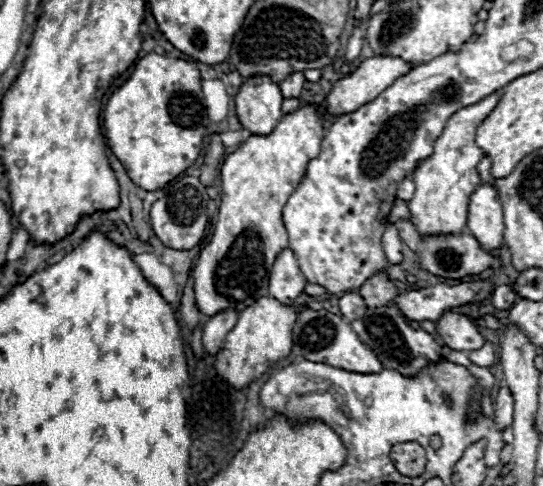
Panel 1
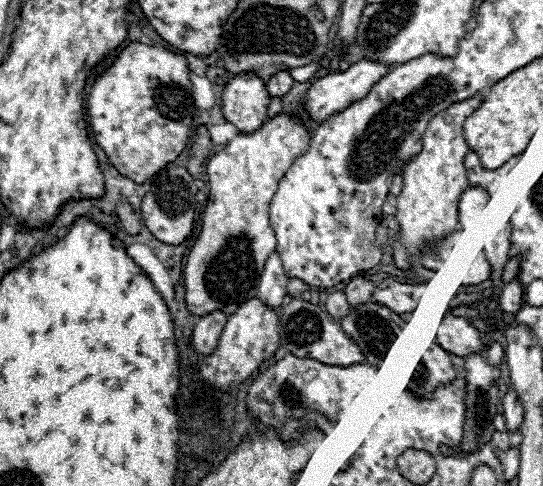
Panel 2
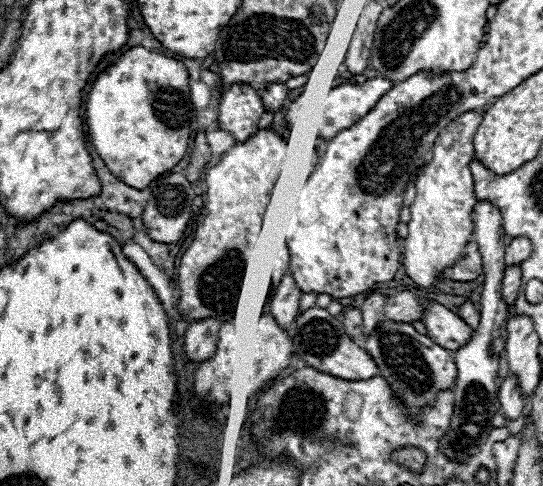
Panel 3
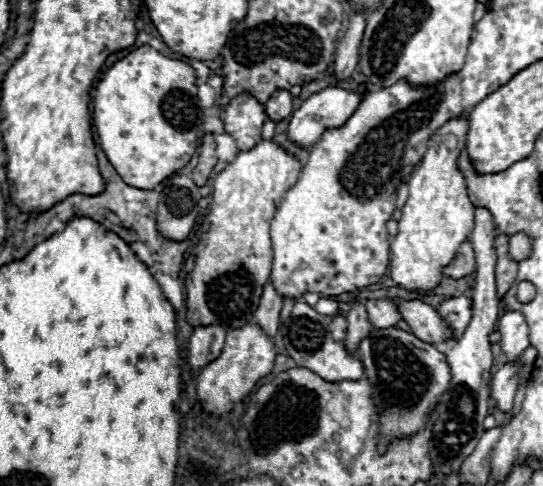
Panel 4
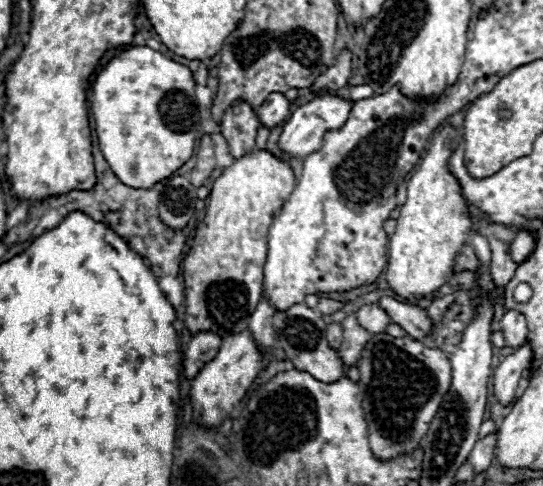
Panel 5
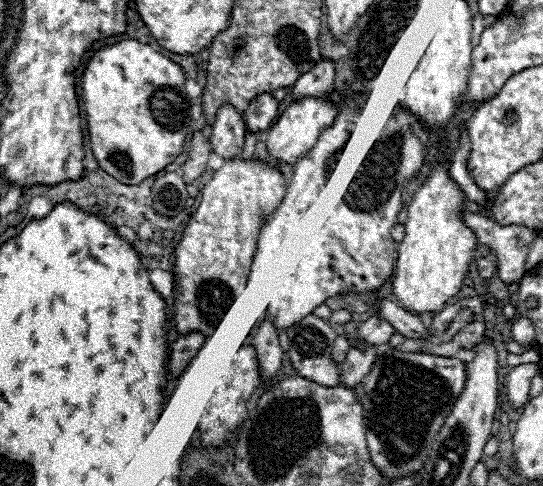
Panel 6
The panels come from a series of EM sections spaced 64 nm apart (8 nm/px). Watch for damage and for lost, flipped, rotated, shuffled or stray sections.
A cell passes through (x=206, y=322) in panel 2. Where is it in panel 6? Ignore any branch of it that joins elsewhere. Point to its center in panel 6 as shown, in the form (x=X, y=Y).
(x=186, y=348)

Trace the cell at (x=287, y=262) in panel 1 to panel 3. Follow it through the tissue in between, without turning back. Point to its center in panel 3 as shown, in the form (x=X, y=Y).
(x=284, y=307)

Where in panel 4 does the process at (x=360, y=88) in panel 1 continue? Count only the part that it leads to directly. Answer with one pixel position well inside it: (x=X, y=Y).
(x=333, y=107)

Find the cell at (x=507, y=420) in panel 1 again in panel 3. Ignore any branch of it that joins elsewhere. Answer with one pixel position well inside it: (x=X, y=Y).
(x=511, y=399)

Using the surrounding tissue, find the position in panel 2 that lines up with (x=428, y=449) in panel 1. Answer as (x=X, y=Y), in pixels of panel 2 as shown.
(x=438, y=457)

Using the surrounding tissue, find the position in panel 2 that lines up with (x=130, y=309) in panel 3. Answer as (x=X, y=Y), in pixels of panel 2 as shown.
(x=133, y=308)

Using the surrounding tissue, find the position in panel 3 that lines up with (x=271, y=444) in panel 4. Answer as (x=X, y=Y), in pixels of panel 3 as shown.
(x=277, y=445)

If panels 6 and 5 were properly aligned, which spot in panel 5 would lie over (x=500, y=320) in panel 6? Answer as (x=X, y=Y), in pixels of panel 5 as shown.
(x=488, y=312)

